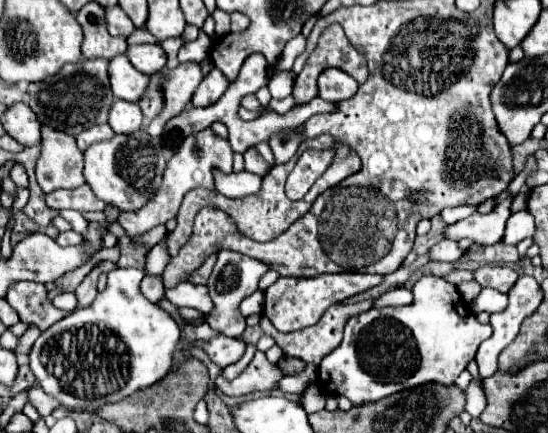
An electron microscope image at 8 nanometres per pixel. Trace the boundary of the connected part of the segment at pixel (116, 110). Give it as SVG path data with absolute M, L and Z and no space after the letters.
M115 100L109 110L109 126L115 130L115 134L131 134L143 126L143 114L137 104Z

